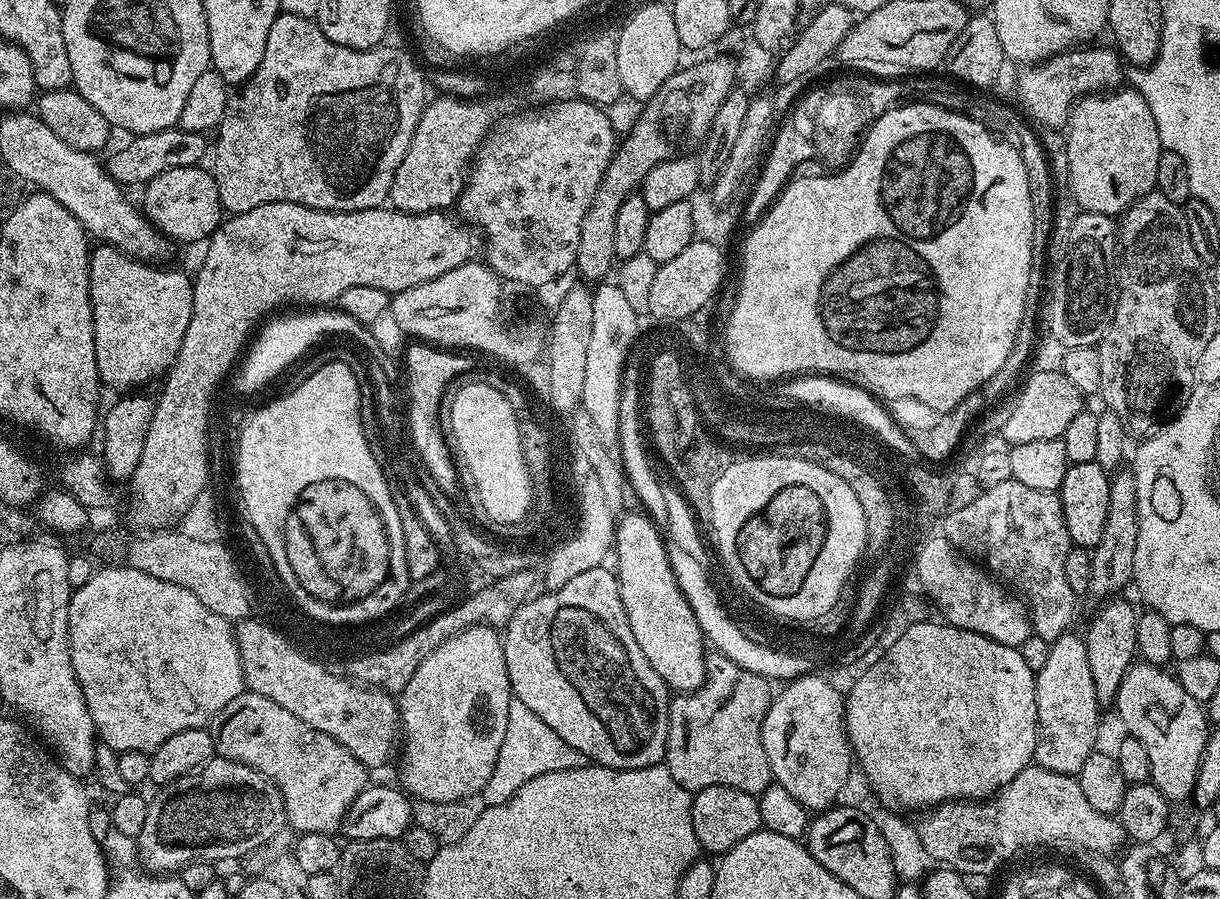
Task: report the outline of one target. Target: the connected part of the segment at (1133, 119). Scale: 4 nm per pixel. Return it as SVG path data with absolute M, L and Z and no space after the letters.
M1131 86L1109 90L1103 94L1085 96L1072 108L1066 125L1068 137L1068 177L1076 205L1085 212L1097 212L1115 217L1129 208L1134 201L1142 198L1156 187L1158 154L1162 150L1158 138L1158 126L1146 98Z

